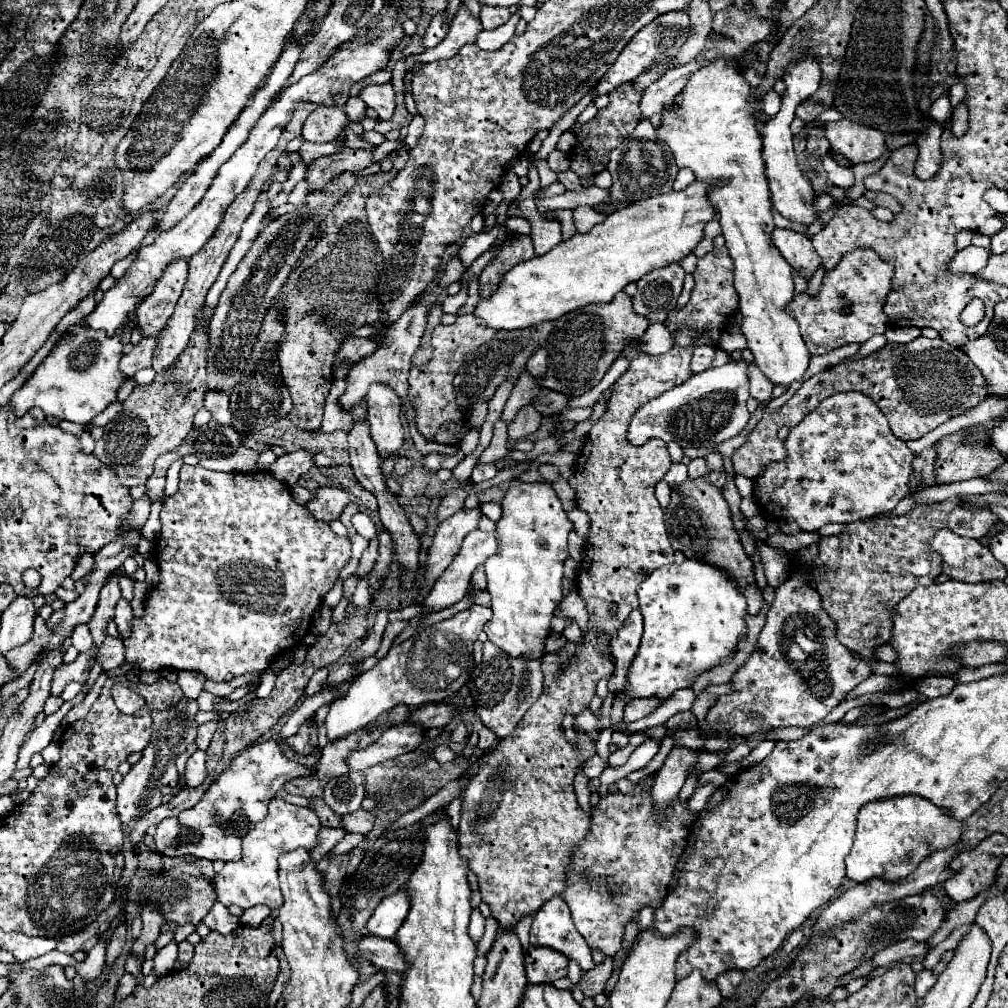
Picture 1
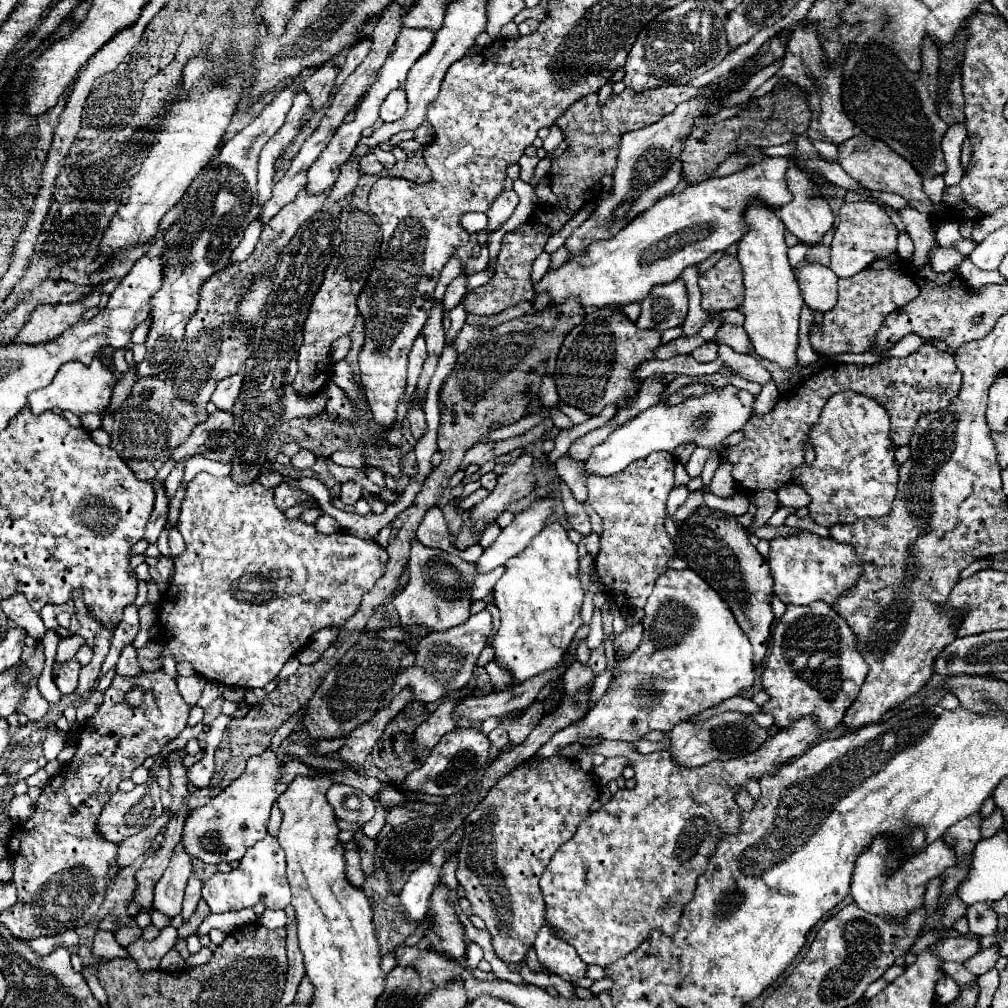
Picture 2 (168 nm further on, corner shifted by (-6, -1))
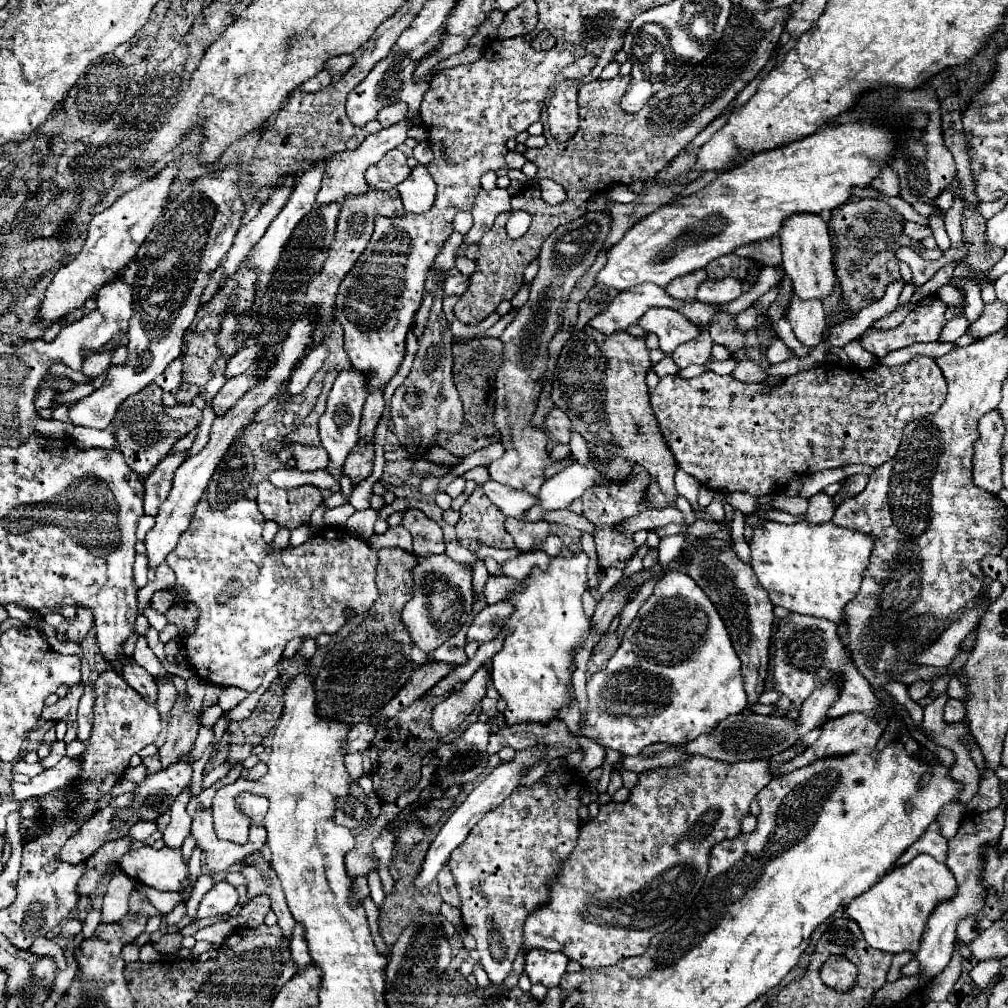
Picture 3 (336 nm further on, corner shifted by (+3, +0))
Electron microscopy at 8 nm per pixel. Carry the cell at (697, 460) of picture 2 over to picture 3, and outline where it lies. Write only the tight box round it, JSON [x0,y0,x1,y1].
[675,469,701,508]

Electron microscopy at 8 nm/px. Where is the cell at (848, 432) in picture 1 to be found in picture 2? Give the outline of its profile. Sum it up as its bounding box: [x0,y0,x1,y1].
[792,392,900,528]

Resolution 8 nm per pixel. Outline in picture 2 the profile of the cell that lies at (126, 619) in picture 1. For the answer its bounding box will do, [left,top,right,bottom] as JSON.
[114,644,140,676]

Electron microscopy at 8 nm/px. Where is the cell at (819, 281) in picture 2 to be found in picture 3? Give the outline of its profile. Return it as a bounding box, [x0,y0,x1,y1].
[785,297,825,347]

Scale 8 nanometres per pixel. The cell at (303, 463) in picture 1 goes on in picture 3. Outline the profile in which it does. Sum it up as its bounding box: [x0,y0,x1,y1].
[359,389,385,441]

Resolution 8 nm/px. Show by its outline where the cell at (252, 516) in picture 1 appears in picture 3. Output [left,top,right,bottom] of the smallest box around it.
[167,497,379,693]

